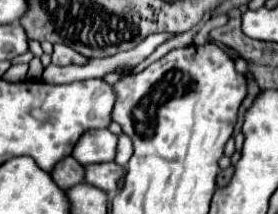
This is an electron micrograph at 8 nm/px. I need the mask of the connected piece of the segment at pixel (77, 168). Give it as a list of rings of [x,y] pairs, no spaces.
[[[66,157],[64,161],[60,161],[60,165],[56,165],[56,169],[52,171],[52,179],[54,183],[68,191],[78,183],[84,183],[84,165],[80,165],[74,157]]]

